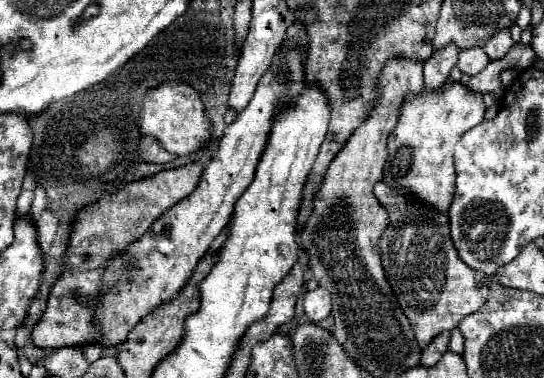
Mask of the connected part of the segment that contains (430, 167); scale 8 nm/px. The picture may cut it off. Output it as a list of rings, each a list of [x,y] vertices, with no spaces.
[[[445,84],[447,90],[441,92],[421,92],[419,96],[409,96],[407,102],[401,106],[399,112],[399,122],[397,128],[393,130],[393,134],[389,136],[389,144],[387,144],[387,152],[389,158],[385,162],[385,172],[383,172],[383,182],[391,188],[401,188],[405,196],[413,198],[415,202],[423,204],[423,206],[431,206],[437,212],[447,212],[451,202],[453,202],[453,194],[455,194],[455,164],[453,164],[453,148],[459,142],[459,138],[471,130],[473,126],[477,126],[483,120],[485,114],[485,104],[481,94],[469,94],[465,90],[463,84]]]

